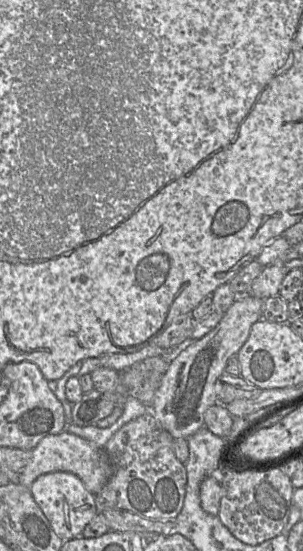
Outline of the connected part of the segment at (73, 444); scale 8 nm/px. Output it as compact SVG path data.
M64 430L59 434L48 435L39 441L32 450L30 461L18 474L17 483L30 488L38 476L55 471L75 474L82 480L85 488L93 495L96 495L110 478L112 466L103 448Z

